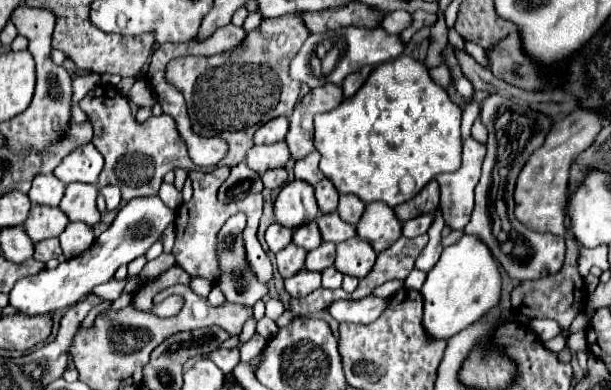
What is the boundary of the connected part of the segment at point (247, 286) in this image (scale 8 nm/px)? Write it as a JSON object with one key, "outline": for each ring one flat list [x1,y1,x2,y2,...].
{"outline":[[242,237,232,243,232,249,220,251,220,265,224,269,224,277,220,277,220,283,216,283,226,301,240,303,244,307,252,307,258,299,262,299,268,293,268,283,256,283,252,279,252,271,244,267,244,247]]}

